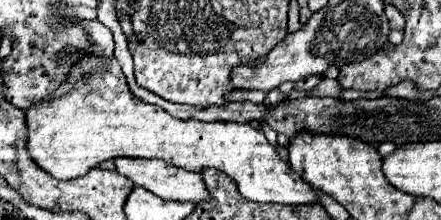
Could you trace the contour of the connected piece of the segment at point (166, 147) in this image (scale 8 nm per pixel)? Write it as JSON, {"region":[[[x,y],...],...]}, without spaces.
{"region":[[[89,54],[89,58],[83,58],[79,64],[73,66],[73,70],[69,72],[65,84],[55,92],[55,96],[49,96],[47,100],[39,100],[33,104],[33,108],[27,108],[25,112],[25,118],[27,118],[27,152],[31,156],[31,160],[43,168],[47,174],[51,174],[53,178],[57,180],[75,180],[75,178],[81,178],[85,176],[91,168],[95,168],[99,162],[103,160],[113,160],[113,158],[119,158],[119,156],[131,156],[131,158],[161,158],[165,160],[167,164],[173,164],[173,166],[179,166],[179,168],[185,168],[189,172],[201,172],[203,168],[217,168],[221,172],[225,172],[227,176],[231,176],[237,184],[237,190],[239,194],[245,198],[245,200],[251,200],[251,202],[257,202],[257,204],[317,204],[319,202],[319,196],[317,192],[301,178],[299,172],[295,172],[289,162],[281,160],[277,150],[267,142],[263,130],[255,130],[251,128],[249,124],[237,124],[237,122],[201,122],[201,120],[177,120],[173,116],[169,116],[167,112],[163,112],[163,108],[159,106],[151,106],[151,104],[145,104],[141,100],[137,100],[131,92],[129,92],[129,86],[127,86],[127,80],[125,80],[125,74],[121,72],[121,66],[115,58],[103,58],[99,54]]]}

